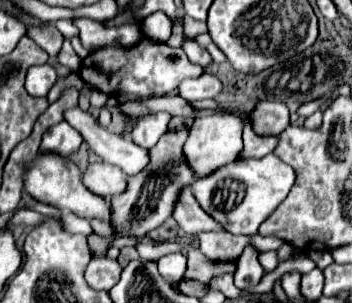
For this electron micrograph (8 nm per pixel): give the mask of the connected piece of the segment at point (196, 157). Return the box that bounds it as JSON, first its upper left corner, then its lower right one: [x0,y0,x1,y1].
[184,114,242,176]

